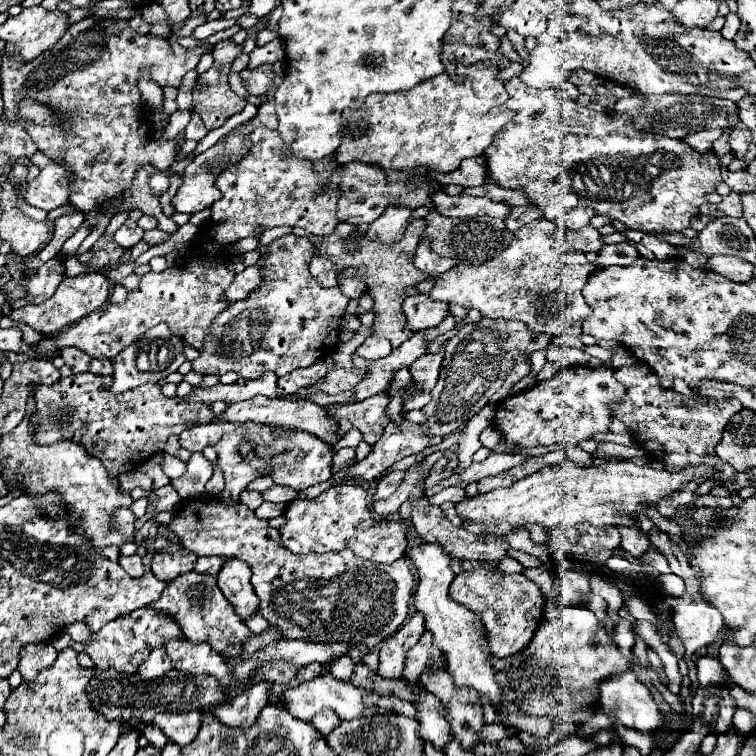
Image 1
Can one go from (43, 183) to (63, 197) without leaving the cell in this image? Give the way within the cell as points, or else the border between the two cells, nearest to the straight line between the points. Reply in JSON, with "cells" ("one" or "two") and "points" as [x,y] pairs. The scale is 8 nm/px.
{"cells":"one","points":[[51,192]]}

